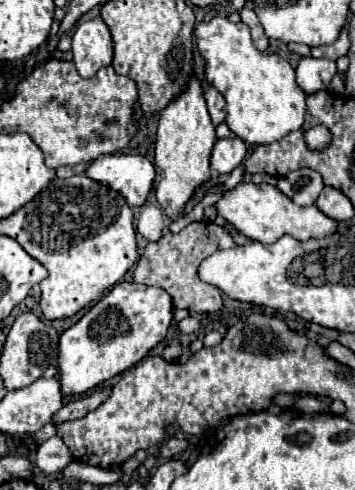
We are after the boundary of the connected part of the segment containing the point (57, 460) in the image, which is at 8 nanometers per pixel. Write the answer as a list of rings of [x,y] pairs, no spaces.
[[[51,437],[37,449],[37,467],[43,473],[61,471],[67,463],[73,461],[69,455],[71,451],[67,449],[67,445],[59,437]]]

